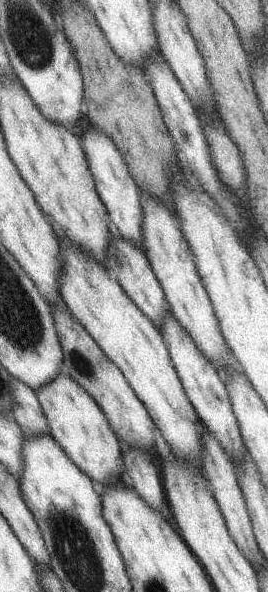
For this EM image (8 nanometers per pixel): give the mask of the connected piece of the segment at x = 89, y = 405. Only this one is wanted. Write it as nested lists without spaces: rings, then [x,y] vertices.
[[[65,373],[58,374],[35,392],[48,422],[49,434],[64,453],[89,475],[98,487],[120,482],[120,470],[123,470],[120,439],[112,431],[104,412],[92,396]]]

